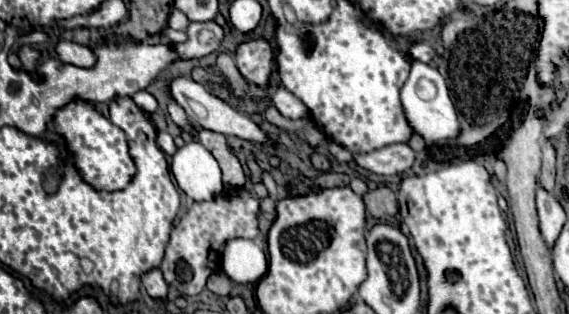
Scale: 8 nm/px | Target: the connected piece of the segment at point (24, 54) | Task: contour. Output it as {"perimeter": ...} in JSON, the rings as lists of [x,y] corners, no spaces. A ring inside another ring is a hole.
{"perimeter":[[[22,47],[22,49],[20,49],[22,65],[24,65],[24,69],[30,71],[30,73],[36,69],[36,61],[38,61],[38,57],[40,57],[38,51],[32,51],[32,49],[28,49],[28,47]]]}

